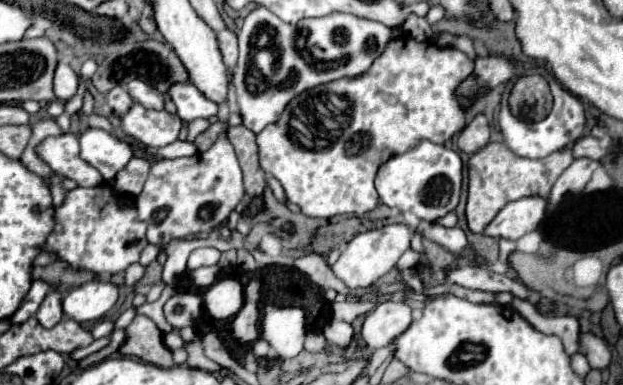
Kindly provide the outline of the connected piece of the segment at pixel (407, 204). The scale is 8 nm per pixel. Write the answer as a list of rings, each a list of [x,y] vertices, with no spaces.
[[[422,140],[414,148],[390,158],[384,166],[380,166],[376,190],[382,204],[398,208],[400,212],[412,212],[420,220],[434,222],[452,212],[460,202],[462,158],[452,148]]]

